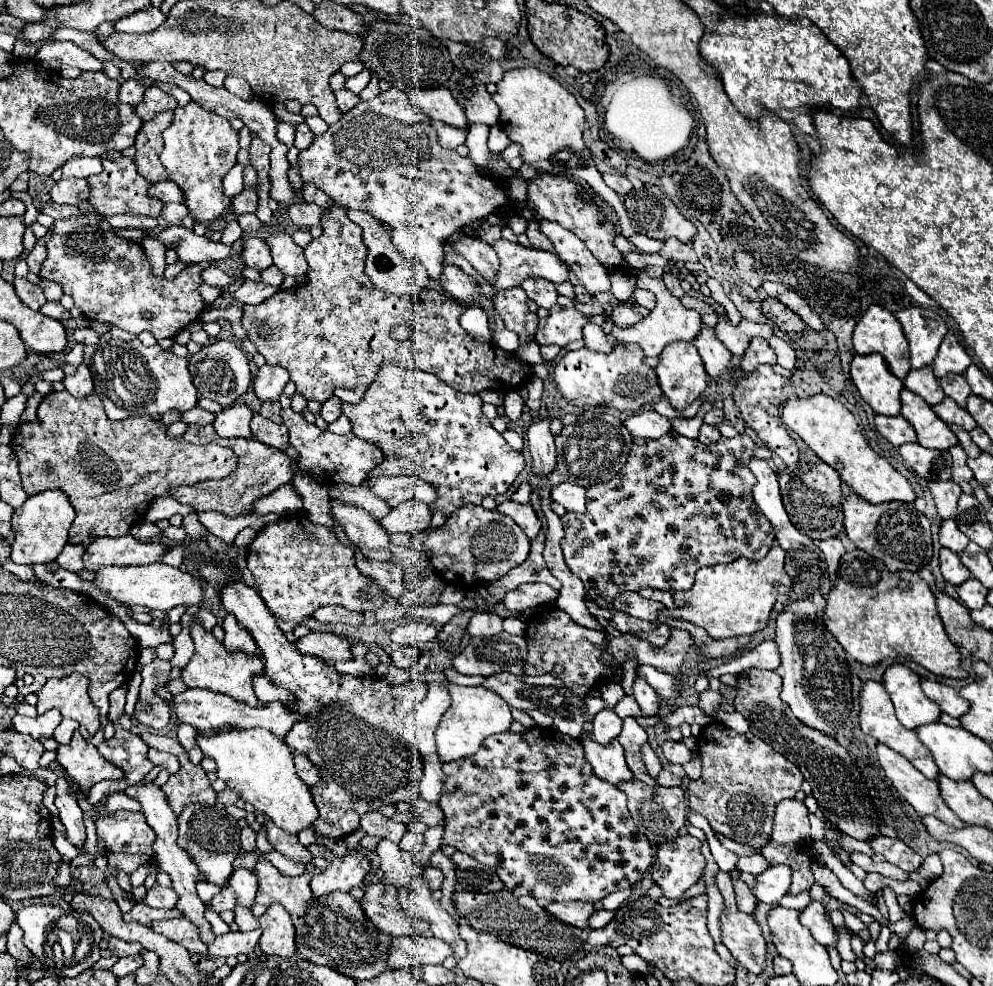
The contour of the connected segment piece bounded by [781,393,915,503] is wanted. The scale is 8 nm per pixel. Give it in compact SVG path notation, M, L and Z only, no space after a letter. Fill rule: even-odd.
M817 393L811 397L789 397L781 409L783 423L793 429L815 453L819 459L835 467L841 479L865 501L869 503L885 503L885 501L905 501L911 503L915 493L909 481L897 473L887 459L879 457L863 439L855 417L849 413L845 405L829 395Z

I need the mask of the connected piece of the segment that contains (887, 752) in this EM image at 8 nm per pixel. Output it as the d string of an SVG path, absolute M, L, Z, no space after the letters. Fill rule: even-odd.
M877 745L879 765L883 767L887 779L893 783L897 793L917 809L919 815L933 815L951 827L963 827L965 823L943 803L939 797L937 781L921 775L903 755L895 753L887 745Z

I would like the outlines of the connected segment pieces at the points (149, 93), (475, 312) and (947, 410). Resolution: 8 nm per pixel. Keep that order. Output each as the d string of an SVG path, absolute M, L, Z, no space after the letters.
M153 85L153 87L149 87L145 91L143 101L135 109L137 109L137 115L141 117L141 121L149 121L157 113L161 113L161 111L173 111L175 107L177 107L177 99L171 93L167 93L165 89Z
M471 305L461 317L461 327L479 343L491 343L491 331L489 331L489 319L483 309L477 305Z
M945 397L945 401L941 401L939 405L933 407L933 411L939 415L939 419L943 419L947 425L961 425L965 431L973 431L977 427L975 419L965 411L961 409L955 401L951 401L949 397Z

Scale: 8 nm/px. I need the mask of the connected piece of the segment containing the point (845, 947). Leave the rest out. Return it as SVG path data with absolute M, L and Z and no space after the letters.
M843 925L843 927L835 927L835 933L837 933L837 951L843 959L847 961L855 961L855 953L851 949L851 933L847 933L849 929Z

